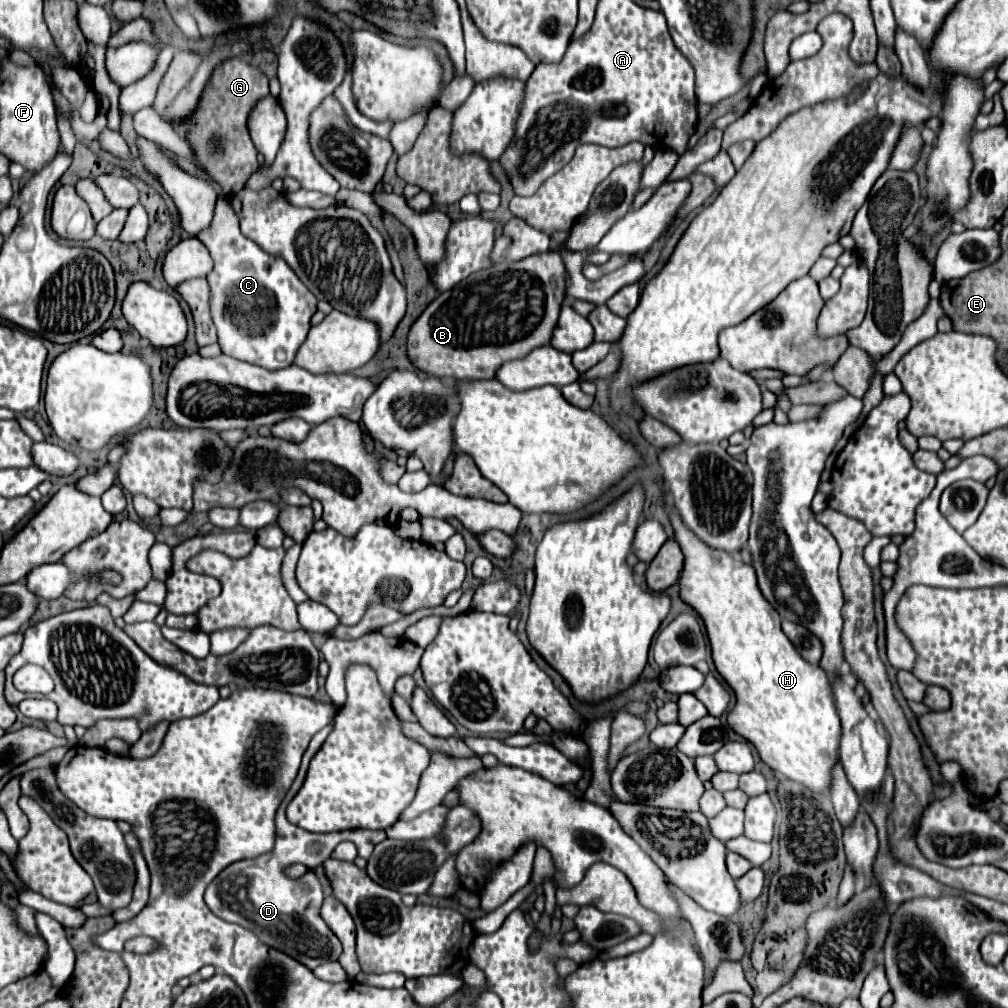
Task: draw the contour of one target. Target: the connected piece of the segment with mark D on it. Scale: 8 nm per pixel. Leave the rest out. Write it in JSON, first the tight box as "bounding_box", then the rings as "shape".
{"bounding_box":[204,718,386,970],"shape":[[[334,718],[332,722],[318,732],[309,743],[306,754],[302,757],[302,766],[298,771],[294,784],[290,787],[286,796],[282,800],[275,818],[276,824],[276,846],[272,852],[268,854],[262,854],[258,858],[252,858],[252,860],[240,860],[240,862],[234,862],[230,864],[228,868],[224,868],[212,882],[210,886],[206,888],[206,894],[204,894],[204,900],[208,904],[208,908],[220,916],[222,920],[228,920],[228,922],[234,922],[234,924],[240,924],[244,928],[250,928],[250,930],[256,930],[256,934],[260,936],[260,940],[276,950],[282,950],[286,952],[288,956],[294,956],[298,962],[302,962],[304,966],[308,966],[310,970],[328,962],[328,960],[338,960],[338,956],[342,954],[342,944],[340,940],[336,938],[336,934],[326,926],[326,922],[320,918],[320,906],[322,906],[322,900],[324,900],[324,892],[322,892],[322,884],[320,882],[310,882],[310,878],[290,878],[286,874],[286,868],[292,866],[292,864],[322,864],[324,860],[330,858],[332,850],[344,842],[344,840],[350,840],[356,844],[358,848],[358,856],[362,858],[370,858],[374,846],[380,842],[380,840],[386,840],[386,832],[374,832],[374,830],[344,830],[344,832],[330,832],[330,834],[314,834],[314,832],[308,832],[298,826],[291,824],[286,817],[286,808],[290,804],[291,800],[296,796],[297,792],[302,787],[304,782],[304,776],[307,774],[307,770],[312,760],[312,756],[320,750],[320,746],[324,744],[327,736],[332,731],[334,726]]]}

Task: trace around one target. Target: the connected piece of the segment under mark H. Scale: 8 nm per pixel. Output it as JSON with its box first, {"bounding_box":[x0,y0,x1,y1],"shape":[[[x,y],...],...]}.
{"bounding_box":[670,508,842,794],"shape":[[[674,508],[670,512],[670,522],[674,526],[674,538],[678,540],[684,552],[680,596],[704,618],[716,670],[736,692],[736,706],[728,714],[730,728],[736,734],[744,736],[748,742],[752,742],[758,748],[760,758],[772,770],[806,786],[812,794],[830,792],[832,770],[838,762],[842,726],[832,700],[832,686],[828,674],[818,664],[804,662],[792,642],[782,634],[780,616],[762,596],[752,566],[744,564],[742,560],[734,560],[732,554],[708,548],[682,524]]]}

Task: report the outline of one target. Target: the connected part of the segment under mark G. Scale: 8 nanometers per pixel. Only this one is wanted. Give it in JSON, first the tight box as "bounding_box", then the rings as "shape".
{"bounding_box":[184,58,268,196],"shape":[[[230,58],[214,70],[196,114],[192,114],[184,124],[188,142],[196,154],[196,162],[224,188],[226,196],[242,190],[252,172],[260,168],[256,160],[258,152],[248,132],[248,116],[256,102],[268,94],[268,78],[260,70],[252,68],[242,58]]]}

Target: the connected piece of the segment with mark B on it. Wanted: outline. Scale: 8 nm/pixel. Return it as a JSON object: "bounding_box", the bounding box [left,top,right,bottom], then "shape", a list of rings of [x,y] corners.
{"bounding_box":[408,252,566,380],"shape":[[[556,252],[534,254],[520,262],[500,262],[492,268],[470,274],[452,290],[442,292],[412,324],[408,334],[408,356],[422,372],[438,378],[454,380],[488,380],[508,360],[528,356],[530,350],[540,348],[552,340],[558,322],[560,306],[566,294],[566,268]]]}

